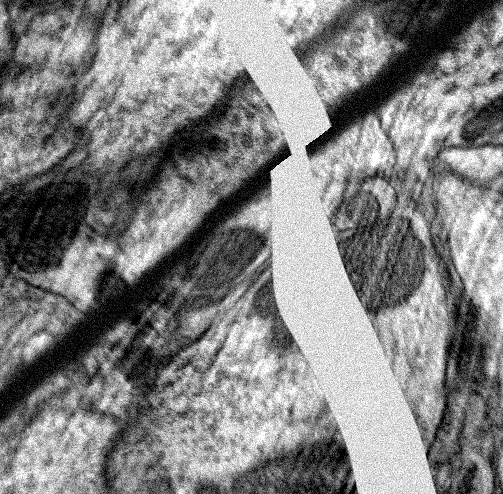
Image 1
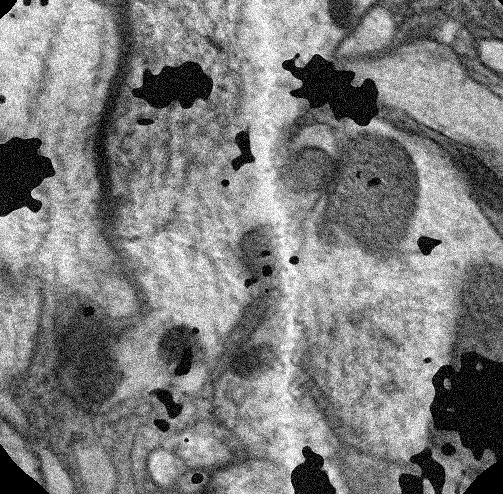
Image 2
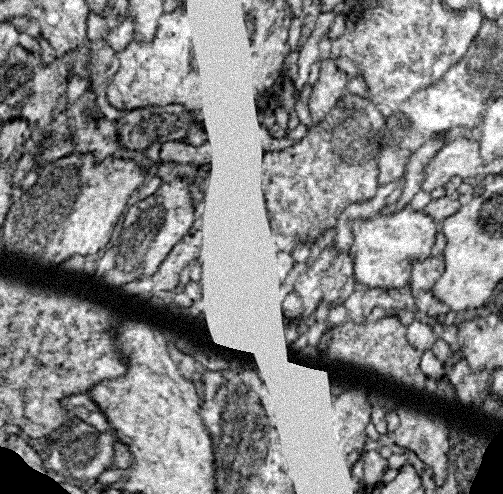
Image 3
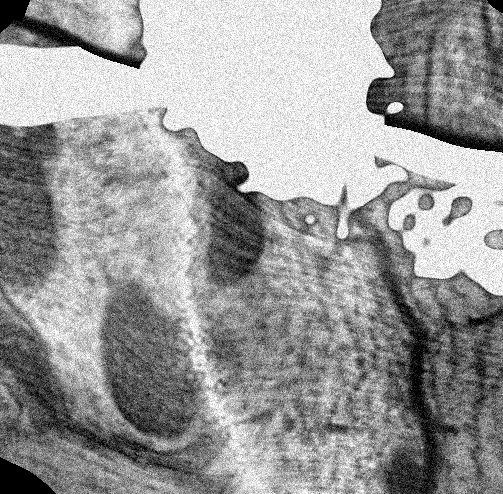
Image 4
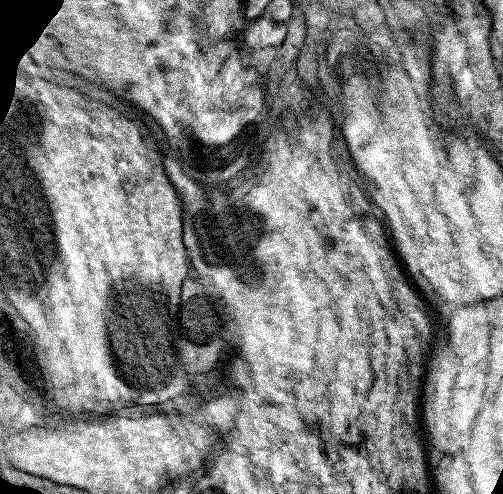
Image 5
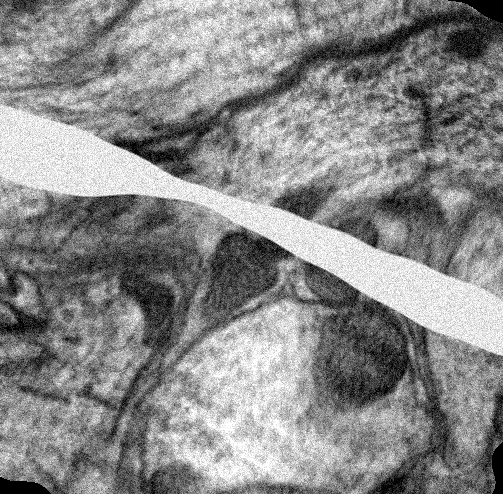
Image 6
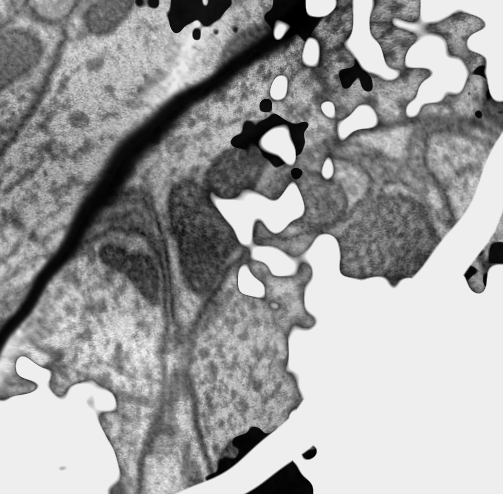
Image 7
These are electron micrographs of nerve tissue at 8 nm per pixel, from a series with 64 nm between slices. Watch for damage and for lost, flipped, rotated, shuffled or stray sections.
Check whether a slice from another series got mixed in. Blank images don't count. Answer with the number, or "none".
3

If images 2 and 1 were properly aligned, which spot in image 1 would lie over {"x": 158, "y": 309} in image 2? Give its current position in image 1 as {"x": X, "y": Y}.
{"x": 121, "y": 250}

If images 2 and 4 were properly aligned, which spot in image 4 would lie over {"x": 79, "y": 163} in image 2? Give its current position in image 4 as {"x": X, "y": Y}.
{"x": 429, "y": 320}

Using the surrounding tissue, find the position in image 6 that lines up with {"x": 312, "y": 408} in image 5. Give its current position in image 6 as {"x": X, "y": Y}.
{"x": 416, "y": 137}

